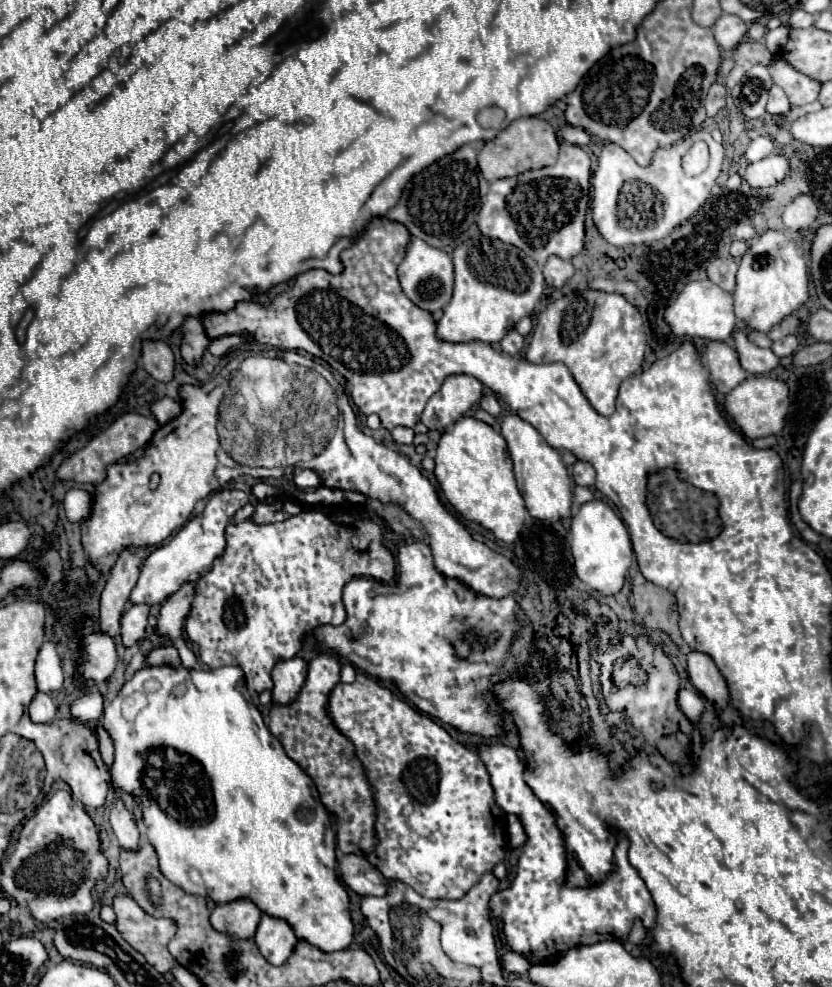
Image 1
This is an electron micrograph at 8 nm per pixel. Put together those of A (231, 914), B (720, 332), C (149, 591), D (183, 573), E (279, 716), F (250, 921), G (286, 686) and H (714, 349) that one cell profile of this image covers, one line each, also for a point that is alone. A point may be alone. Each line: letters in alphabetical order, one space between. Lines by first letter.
A F
B
C D
E
G
H

